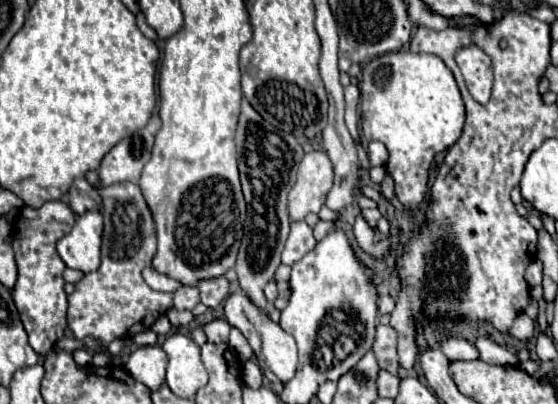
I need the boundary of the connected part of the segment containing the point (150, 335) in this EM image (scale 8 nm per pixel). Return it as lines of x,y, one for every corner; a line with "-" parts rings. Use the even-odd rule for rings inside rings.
151,329
141,332
131,337
132,341
138,345
155,345
157,343
157,335

